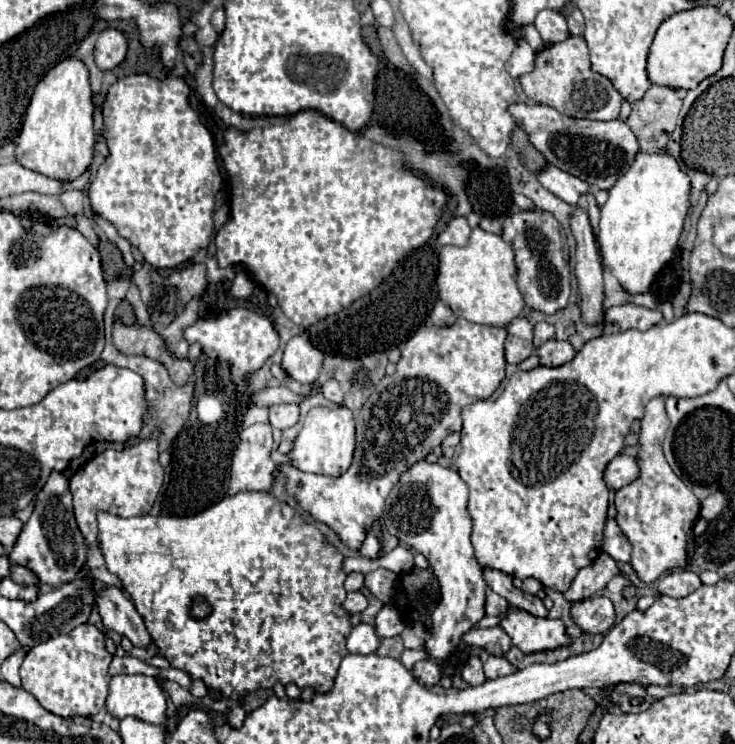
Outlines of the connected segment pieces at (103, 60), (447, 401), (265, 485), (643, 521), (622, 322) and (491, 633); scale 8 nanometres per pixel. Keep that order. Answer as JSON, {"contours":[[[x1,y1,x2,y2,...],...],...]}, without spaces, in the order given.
{"contours":[[[106,28,98,34,96,48,94,48,94,60,100,70,112,70,116,68,126,56,126,38,120,30]],[[458,318,448,328,422,326,402,348,392,376,384,376,364,404,356,420,356,454,348,472,338,478,300,472,280,466,288,478,288,494,296,496,304,510,328,524,340,540,358,550,372,522,382,516,384,500,398,482,400,472,424,460,450,432,458,432,462,410,476,400,486,400,504,380,506,328,492,328]],[[254,424,244,428,240,432,240,444,232,456,228,494,236,494,240,490,270,490,276,468,274,460,270,458,272,450,274,438,270,424]],[[664,396,648,402,640,430,640,478,616,492,616,522,632,544,632,568,646,584,656,582,662,574,686,566,686,536,700,516,700,500,672,472,664,454,662,440,668,432,668,414]],[[624,304,624,306,612,306,606,310,606,322,612,326,618,326,618,330,648,330,654,324,662,320,660,312,634,306,634,304]],[[502,626,494,628,474,628,462,636,468,646,484,648,490,656,506,656,510,650,510,636,502,630]]]}

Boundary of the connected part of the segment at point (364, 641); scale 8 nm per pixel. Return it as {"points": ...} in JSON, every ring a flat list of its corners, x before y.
{"points":[[358,624,348,636,348,652,350,654,374,654,380,648,380,638,376,636,376,628,372,624]]}

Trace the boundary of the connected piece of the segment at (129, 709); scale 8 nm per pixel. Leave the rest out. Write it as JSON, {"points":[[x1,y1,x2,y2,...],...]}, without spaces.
{"points":[[120,674,108,686,106,710,120,720,134,716,150,724,164,724,166,694,154,676]]}

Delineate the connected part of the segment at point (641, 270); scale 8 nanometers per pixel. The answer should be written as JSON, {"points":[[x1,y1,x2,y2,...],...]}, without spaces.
{"points":[[638,152,628,172,622,178,618,178,618,182,610,188,608,202,602,206,598,242,602,246,602,262,608,264,612,274,630,294,646,292,660,268,668,260,672,260,678,246,678,238,684,228,684,218,690,208,690,186,690,176,668,152]]}

